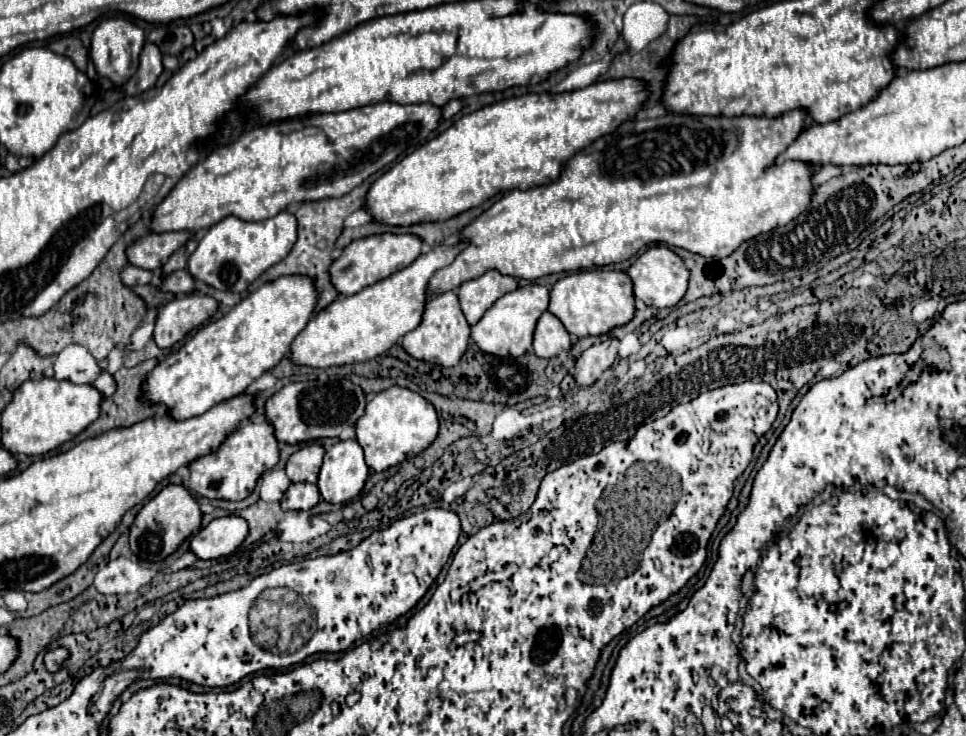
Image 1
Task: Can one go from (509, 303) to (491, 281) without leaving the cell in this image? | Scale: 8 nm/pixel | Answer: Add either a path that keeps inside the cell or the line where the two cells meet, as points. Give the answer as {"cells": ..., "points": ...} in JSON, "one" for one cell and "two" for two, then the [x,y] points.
{"cells":"two","points":[[471,325],[476,324],[496,300],[502,298],[504,294],[514,292],[519,287]]}

